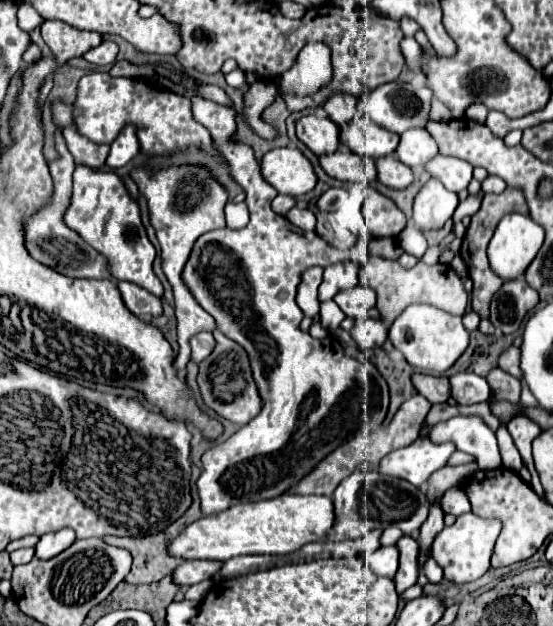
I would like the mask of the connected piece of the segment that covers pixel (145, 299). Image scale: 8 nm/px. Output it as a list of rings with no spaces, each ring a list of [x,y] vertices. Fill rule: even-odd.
[[[119,282],[117,284],[123,296],[125,306],[140,318],[153,318],[162,314],[162,307],[156,307],[156,302],[159,302],[157,296],[153,296],[146,289],[131,284],[131,282]]]

